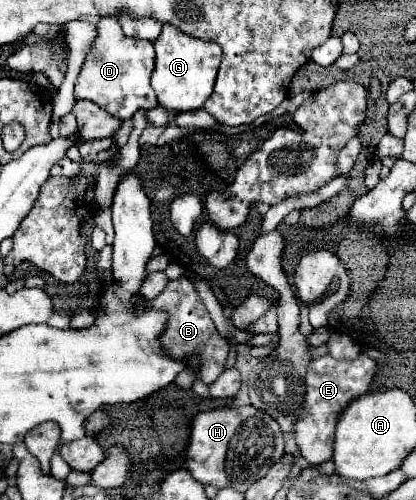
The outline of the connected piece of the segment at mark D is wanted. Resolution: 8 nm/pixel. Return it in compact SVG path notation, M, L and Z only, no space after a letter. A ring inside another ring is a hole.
M105 16L97 22L99 36L93 48L85 56L83 68L75 82L75 98L87 98L99 104L103 110L129 120L139 108L155 108L157 98L151 88L151 72L155 68L155 48L149 40L127 38L113 16Z

